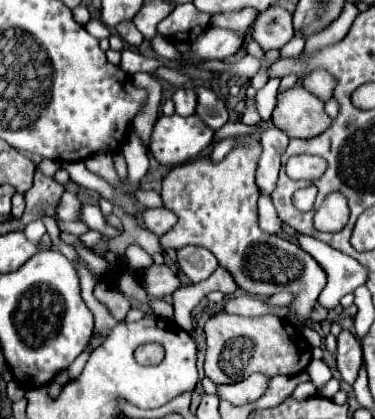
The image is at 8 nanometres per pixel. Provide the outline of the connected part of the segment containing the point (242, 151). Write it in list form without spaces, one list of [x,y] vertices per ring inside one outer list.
[[[237,135],[235,139],[237,145],[223,161],[211,163],[207,157],[201,157],[173,167],[163,179],[163,207],[175,213],[177,223],[159,237],[161,249],[177,251],[187,245],[207,247],[217,257],[219,265],[229,269],[237,285],[247,293],[259,297],[269,297],[279,291],[293,293],[295,299],[289,309],[297,317],[297,329],[303,329],[309,323],[317,295],[325,287],[327,277],[321,265],[297,243],[259,229],[259,189],[255,185],[255,175],[263,147],[251,135]]]

